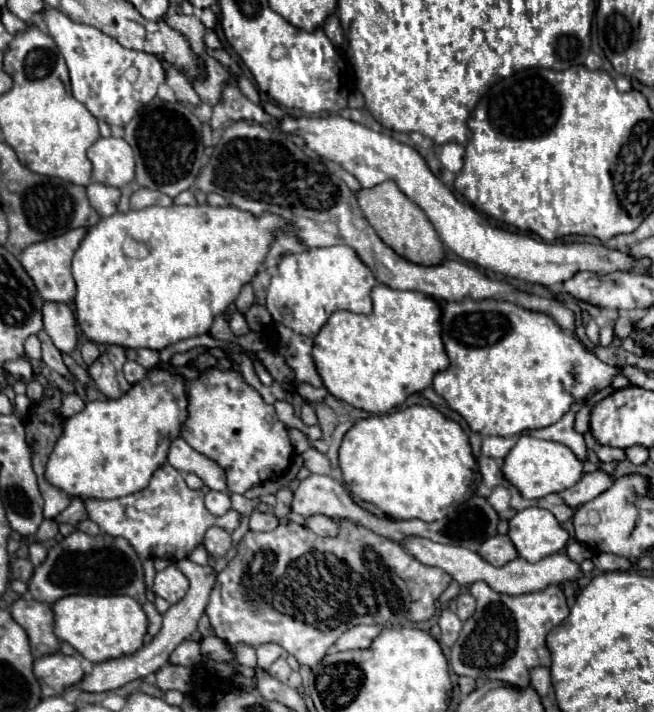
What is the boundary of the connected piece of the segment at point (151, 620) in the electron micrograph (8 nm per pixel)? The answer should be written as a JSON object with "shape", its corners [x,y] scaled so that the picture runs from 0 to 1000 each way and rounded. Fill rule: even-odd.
{"shape":[[[226,844],[226,853],[220,853],[223,864],[226,864],[226,889],[229,892],[239,892],[245,886],[245,878],[248,878],[248,867],[242,864],[242,858],[235,855],[235,850]]]}

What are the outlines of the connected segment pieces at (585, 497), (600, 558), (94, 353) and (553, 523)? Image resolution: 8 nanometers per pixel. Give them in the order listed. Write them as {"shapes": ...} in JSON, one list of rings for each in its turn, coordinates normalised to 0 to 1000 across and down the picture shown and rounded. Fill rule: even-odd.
{"shapes":[[[[905,662],[905,664],[896,664],[878,684],[872,687],[862,687],[856,692],[856,698],[862,701],[862,706],[875,715],[884,715],[887,709],[905,704],[908,698],[914,698],[917,692],[924,692],[930,684],[936,681],[933,676],[933,667],[924,664],[924,662]]],[[[914,777],[911,782],[905,782],[905,788],[917,802],[969,802],[960,785],[945,782],[939,777]]],[[[131,479],[122,493],[125,493],[125,504],[128,504],[131,513],[141,513],[141,510],[150,504],[150,499],[153,499],[153,496],[150,496],[150,487],[147,487],[141,479]]],[[[826,712],[792,718],[780,729],[777,754],[789,765],[795,782],[810,791],[856,777],[872,760],[869,746],[856,740],[850,726]]]]}

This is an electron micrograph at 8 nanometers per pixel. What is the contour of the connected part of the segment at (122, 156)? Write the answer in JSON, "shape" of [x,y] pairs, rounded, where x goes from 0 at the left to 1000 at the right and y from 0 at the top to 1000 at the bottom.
{"shape":[[[153,192],[138,209],[135,223],[141,226],[141,251],[168,263],[187,265],[205,251],[205,218],[202,206],[190,195]]]}

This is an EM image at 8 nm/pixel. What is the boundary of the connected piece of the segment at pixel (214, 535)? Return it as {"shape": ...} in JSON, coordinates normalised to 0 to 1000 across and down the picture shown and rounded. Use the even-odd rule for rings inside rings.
{"shape":[[[321,740],[315,746],[315,751],[312,751],[312,763],[309,765],[318,774],[318,779],[324,779],[324,782],[333,785],[333,782],[343,782],[346,774],[352,771],[355,754],[352,754],[352,749],[346,749],[336,740]]]}

